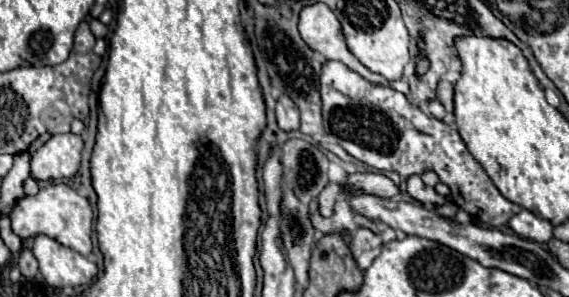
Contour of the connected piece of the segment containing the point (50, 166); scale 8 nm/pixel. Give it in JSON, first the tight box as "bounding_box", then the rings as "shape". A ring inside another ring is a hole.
{"bounding_box":[31,134,83,182],"shape":[[[55,134],[31,158],[31,176],[39,182],[73,178],[79,170],[83,138],[77,134]]]}

